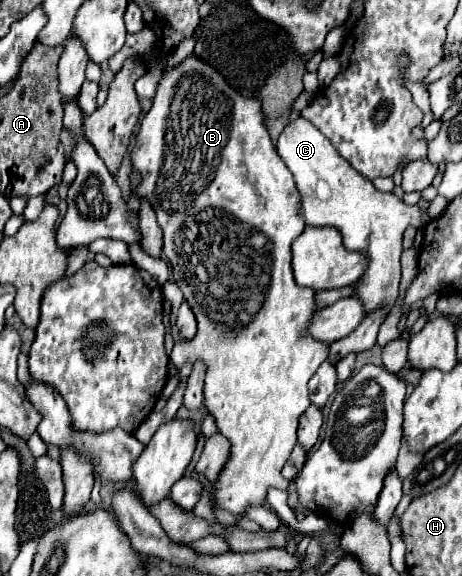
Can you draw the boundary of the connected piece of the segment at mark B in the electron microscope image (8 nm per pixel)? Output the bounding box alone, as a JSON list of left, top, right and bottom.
[131,55,329,515]

